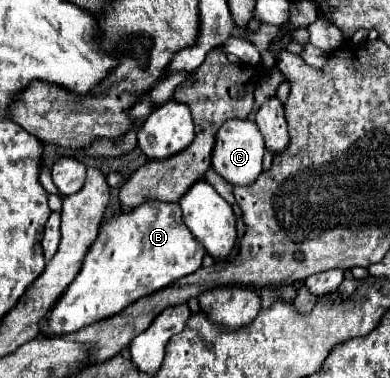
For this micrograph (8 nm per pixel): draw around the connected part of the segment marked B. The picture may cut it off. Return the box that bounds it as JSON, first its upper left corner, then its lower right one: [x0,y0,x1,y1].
[47,200,205,334]

